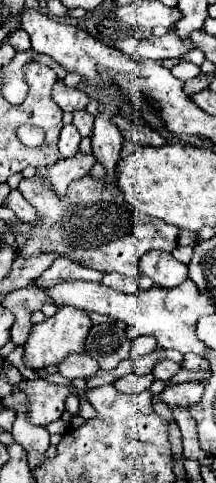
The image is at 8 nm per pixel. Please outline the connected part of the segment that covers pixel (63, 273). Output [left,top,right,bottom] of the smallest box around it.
[37,258,103,286]

